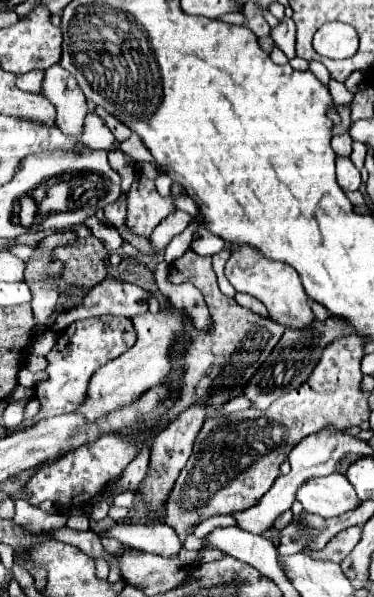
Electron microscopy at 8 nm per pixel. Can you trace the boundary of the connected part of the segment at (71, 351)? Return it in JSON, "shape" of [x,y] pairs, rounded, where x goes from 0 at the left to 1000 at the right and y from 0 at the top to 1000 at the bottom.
{"shape":[[[299,531],[289,538],[225,534],[160,554],[144,585],[123,595],[128,635],[102,638],[91,645],[91,662],[107,672],[107,688],[91,695],[86,709],[102,709],[118,698],[144,698],[144,695],[203,688],[235,665],[230,662],[235,638],[251,628],[251,621],[273,615],[278,608],[310,601],[321,591],[342,588],[358,578],[358,571],[364,571],[364,558],[358,558],[353,538],[337,531],[332,534]]]}

